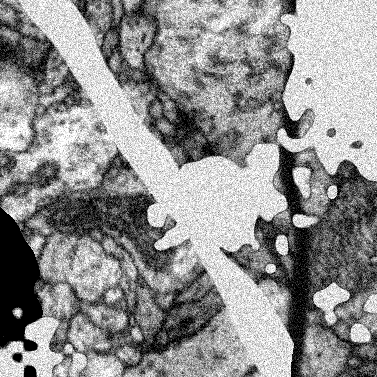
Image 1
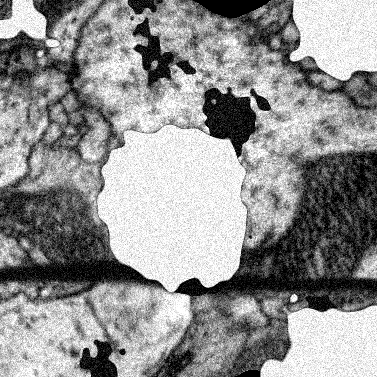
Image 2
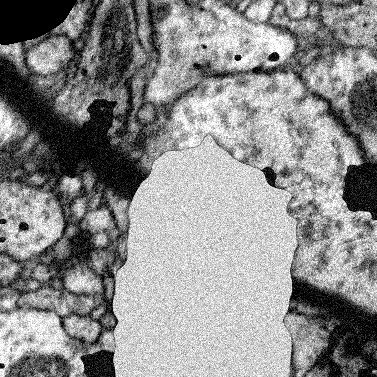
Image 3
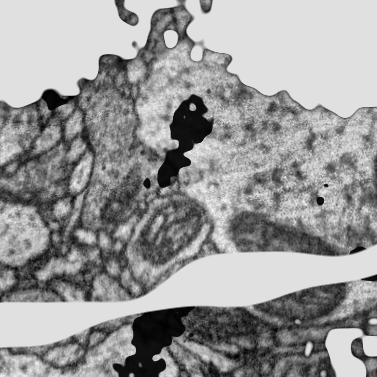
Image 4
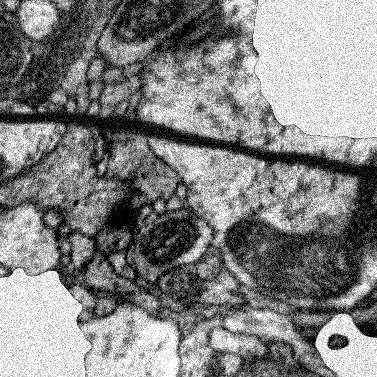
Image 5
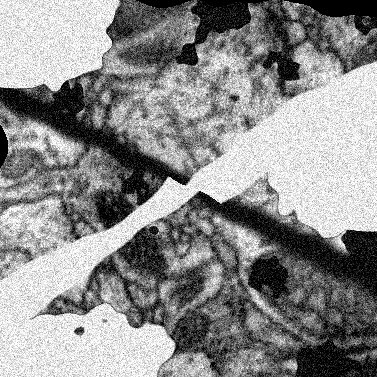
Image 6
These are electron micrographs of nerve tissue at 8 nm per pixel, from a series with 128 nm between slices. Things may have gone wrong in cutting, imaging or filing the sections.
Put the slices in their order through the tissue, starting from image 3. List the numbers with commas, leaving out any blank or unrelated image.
3, 4, 5, 6, 2, 1

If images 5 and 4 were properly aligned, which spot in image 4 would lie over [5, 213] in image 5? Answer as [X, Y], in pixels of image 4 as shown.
[0, 207]

